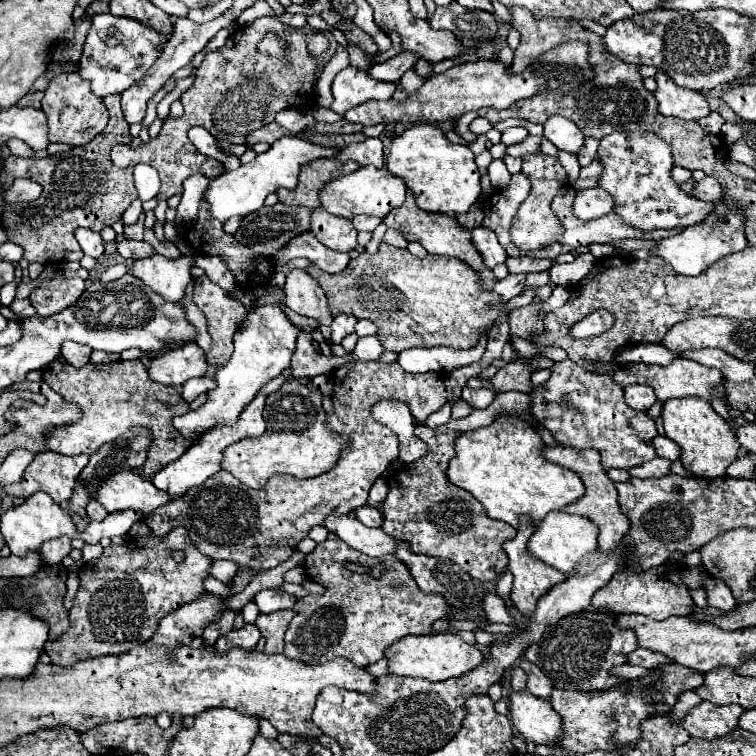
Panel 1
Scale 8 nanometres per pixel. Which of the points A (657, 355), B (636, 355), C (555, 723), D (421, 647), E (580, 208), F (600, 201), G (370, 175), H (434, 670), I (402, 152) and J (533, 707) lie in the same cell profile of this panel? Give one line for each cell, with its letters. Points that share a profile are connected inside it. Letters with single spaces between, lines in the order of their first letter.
A B
C J
D H
E F
G
I

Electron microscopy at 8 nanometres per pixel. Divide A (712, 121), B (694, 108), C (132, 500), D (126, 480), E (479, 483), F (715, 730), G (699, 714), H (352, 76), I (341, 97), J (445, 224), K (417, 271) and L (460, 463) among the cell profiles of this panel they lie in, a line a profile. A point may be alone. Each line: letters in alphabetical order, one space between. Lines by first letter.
A
B
C D
E L
F G
H I
J
K

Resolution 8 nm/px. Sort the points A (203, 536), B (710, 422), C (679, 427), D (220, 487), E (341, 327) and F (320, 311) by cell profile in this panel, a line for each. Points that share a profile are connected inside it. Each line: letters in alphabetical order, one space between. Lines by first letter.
A D
B C
E
F

